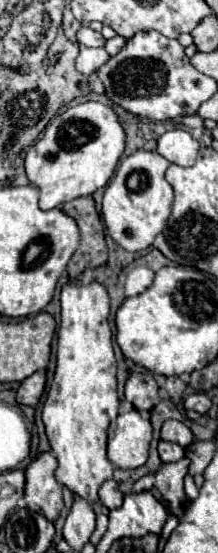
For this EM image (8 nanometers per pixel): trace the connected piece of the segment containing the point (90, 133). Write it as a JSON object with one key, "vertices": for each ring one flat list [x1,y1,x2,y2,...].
{"vertices":[[86,102,68,108,66,112,54,116,44,134,38,138,38,142,28,148,24,168,30,184,34,184,40,190,40,208,42,210,54,210,62,204,80,198,80,196,92,196,96,190,104,188,114,174,120,154,124,152,124,128,116,116,116,112,100,102]]}

